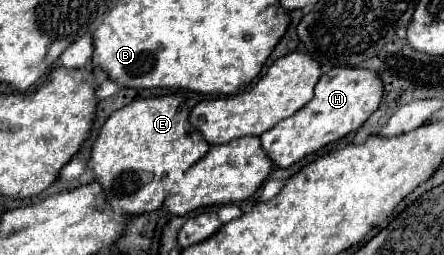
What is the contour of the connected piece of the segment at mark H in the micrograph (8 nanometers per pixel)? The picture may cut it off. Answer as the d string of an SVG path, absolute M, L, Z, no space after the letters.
M333 68L319 78L315 96L309 104L259 136L261 148L271 158L275 168L289 168L305 156L357 130L377 110L381 96L383 84L377 74L359 68Z

